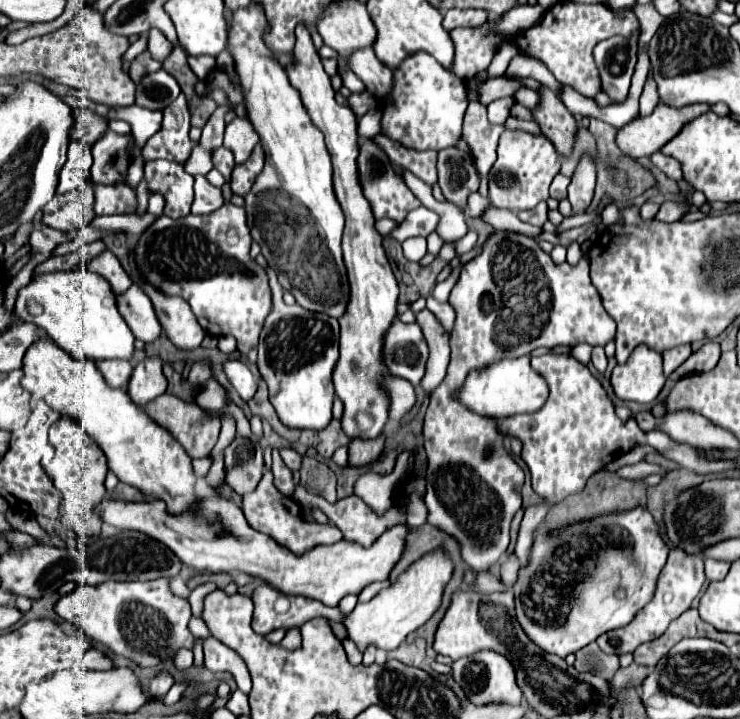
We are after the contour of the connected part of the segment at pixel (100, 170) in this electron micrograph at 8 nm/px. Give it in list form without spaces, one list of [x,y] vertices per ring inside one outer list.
[[[107,131],[105,139],[99,139],[93,145],[93,167],[91,167],[93,183],[109,185],[115,181],[125,181],[127,167],[129,167],[125,149],[131,141],[133,137]]]

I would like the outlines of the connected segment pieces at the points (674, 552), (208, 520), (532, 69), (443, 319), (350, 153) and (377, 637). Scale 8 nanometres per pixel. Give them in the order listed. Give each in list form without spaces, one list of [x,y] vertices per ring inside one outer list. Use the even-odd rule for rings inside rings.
[[[673,547],[669,551],[669,559],[659,573],[657,587],[655,587],[655,597],[633,617],[633,621],[621,629],[613,629],[597,639],[597,645],[601,647],[603,653],[613,653],[613,655],[623,655],[623,653],[633,653],[641,643],[653,641],[659,635],[665,633],[669,623],[679,617],[683,611],[691,607],[691,601],[697,597],[705,583],[705,573],[703,573],[703,559],[699,555],[689,555],[679,547]]]
[[[105,495],[95,511],[103,523],[123,531],[133,529],[145,533],[163,545],[167,545],[187,567],[203,573],[247,573],[255,579],[265,581],[285,595],[301,595],[309,599],[317,599],[323,605],[337,607],[337,603],[345,595],[359,595],[365,585],[375,581],[387,581],[393,567],[399,563],[405,543],[407,543],[407,525],[397,525],[385,531],[371,547],[359,547],[349,541],[339,541],[329,547],[315,547],[305,555],[295,557],[285,547],[279,547],[267,535],[249,527],[243,517],[243,511],[227,497],[211,495],[201,497],[195,503],[195,509],[187,509],[179,515],[167,513],[167,505],[161,499],[151,501],[119,501]]]
[[[515,55],[507,67],[507,75],[519,75],[519,77],[533,77],[539,83],[551,87],[553,91],[559,91],[559,83],[557,79],[553,79],[553,75],[545,69],[545,65],[531,57],[531,55]]]
[[[429,295],[427,297],[427,309],[435,315],[435,319],[441,323],[441,327],[451,331],[453,319],[455,319],[455,311],[449,307],[449,303],[439,303],[433,295]]]
[[[299,23],[295,29],[295,47],[291,51],[293,65],[285,67],[285,73],[295,89],[299,89],[303,105],[313,121],[313,125],[323,133],[325,147],[331,155],[333,165],[333,191],[339,201],[339,207],[345,215],[343,229],[343,261],[349,277],[349,305],[345,313],[339,317],[341,325],[341,357],[337,367],[333,369],[333,385],[335,393],[343,401],[343,417],[341,427],[349,437],[373,439],[381,433],[387,423],[389,399],[379,385],[381,375],[389,375],[385,365],[381,365],[381,335],[385,335],[387,327],[395,321],[397,313],[397,295],[399,287],[391,273],[389,261],[385,257],[381,235],[375,229],[375,217],[371,213],[369,201],[363,197],[363,189],[359,183],[357,171],[357,155],[359,155],[359,135],[357,135],[357,117],[347,105],[339,105],[335,101],[335,91],[331,87],[331,79],[323,69],[321,57],[311,41],[309,29],[305,23]],[[357,413],[367,413],[373,419],[369,431],[361,433],[357,427]]]
[[[441,549],[421,557],[399,577],[395,585],[379,591],[369,603],[359,603],[353,609],[353,613],[349,613],[341,621],[345,627],[347,639],[351,639],[361,653],[369,645],[377,649],[385,649],[385,651],[397,649],[411,631],[419,629],[437,611],[441,603],[443,587],[451,579],[451,573],[453,573],[453,565],[443,555]]]

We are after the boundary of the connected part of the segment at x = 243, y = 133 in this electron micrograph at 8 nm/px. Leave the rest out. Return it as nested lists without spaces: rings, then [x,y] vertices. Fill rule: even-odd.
[[[235,117],[224,131],[223,145],[235,155],[235,163],[243,163],[243,159],[249,159],[251,149],[259,143],[259,135],[249,125],[247,119]]]

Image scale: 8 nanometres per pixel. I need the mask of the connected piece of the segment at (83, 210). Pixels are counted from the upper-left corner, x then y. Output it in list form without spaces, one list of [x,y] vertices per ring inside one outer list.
[[[87,185],[85,189],[81,189],[79,197],[73,203],[63,205],[55,213],[43,215],[41,221],[47,227],[59,229],[59,231],[73,231],[73,229],[89,227],[93,219],[95,219],[95,211],[93,211],[93,191],[91,191],[91,185]]]

